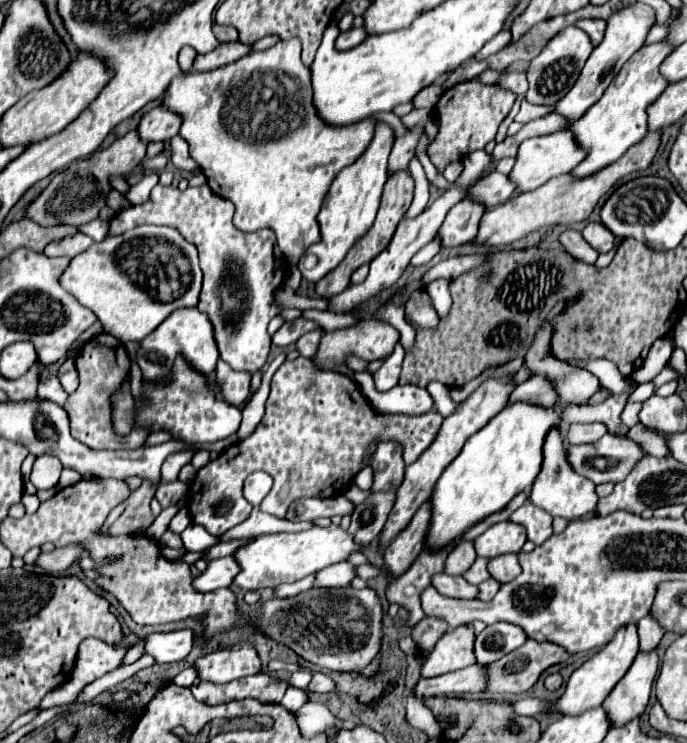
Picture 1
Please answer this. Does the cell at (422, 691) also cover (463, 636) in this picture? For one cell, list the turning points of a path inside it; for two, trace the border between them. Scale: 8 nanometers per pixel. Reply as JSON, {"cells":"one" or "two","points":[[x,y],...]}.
{"cells":"two","points":[[422,678],[450,674],[451,672],[470,667],[470,665],[475,665],[477,662]]}

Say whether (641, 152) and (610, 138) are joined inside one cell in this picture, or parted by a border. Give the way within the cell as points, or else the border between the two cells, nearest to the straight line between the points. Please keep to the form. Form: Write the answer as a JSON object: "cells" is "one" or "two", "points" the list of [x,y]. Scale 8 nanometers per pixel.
{"cells":"two","points":[[572,173],[577,177],[594,175],[595,172],[617,161],[631,146],[642,141],[649,130]]}

